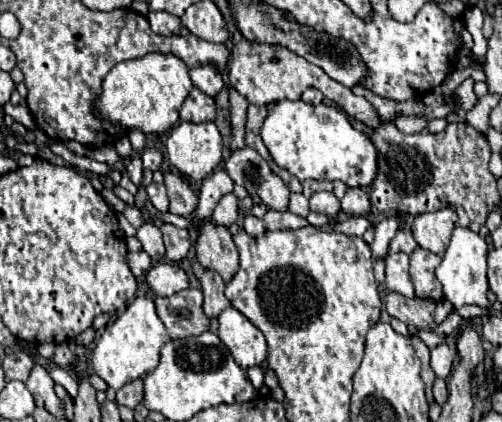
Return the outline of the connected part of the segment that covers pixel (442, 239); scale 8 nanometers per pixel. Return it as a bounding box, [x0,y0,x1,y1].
[411,208,457,256]

